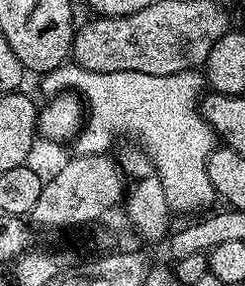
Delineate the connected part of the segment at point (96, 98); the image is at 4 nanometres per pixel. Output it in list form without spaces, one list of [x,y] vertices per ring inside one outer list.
[[[74,62],[57,66],[52,72],[42,73],[39,88],[44,97],[60,94],[78,94],[85,101],[85,119],[78,136],[73,141],[74,151],[80,156],[105,156],[112,151],[122,132],[134,138],[141,145],[161,178],[165,198],[172,213],[179,214],[182,208],[195,208],[216,199],[215,188],[209,182],[209,154],[217,147],[215,131],[205,122],[199,112],[201,97],[205,92],[205,76],[202,71],[190,68],[177,74],[141,74],[137,70],[117,70],[116,72],[90,72]]]

